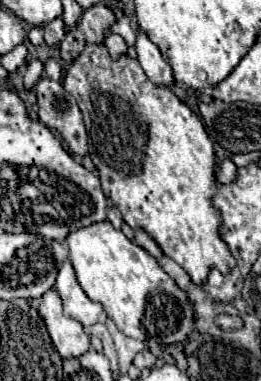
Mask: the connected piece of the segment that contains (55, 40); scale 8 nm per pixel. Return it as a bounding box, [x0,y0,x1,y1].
[43,18,65,46]

